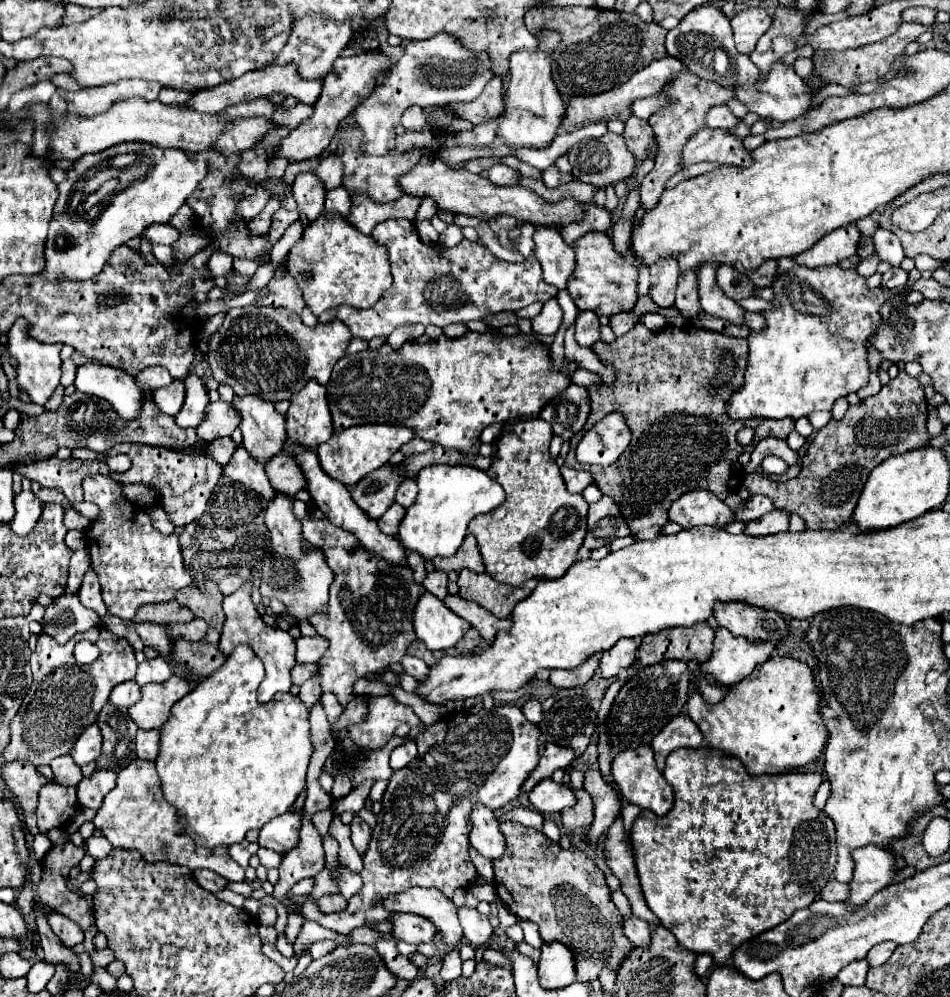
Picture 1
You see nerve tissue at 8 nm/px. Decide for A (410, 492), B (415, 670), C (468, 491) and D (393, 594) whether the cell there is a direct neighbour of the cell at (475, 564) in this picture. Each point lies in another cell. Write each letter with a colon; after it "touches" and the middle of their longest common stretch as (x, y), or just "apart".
A: apart
B: apart
C: touches (454, 552)
D: apart

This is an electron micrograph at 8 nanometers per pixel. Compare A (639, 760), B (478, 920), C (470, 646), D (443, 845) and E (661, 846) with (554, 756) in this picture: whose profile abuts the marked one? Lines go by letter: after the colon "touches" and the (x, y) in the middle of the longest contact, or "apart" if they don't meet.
A: apart
B: apart
C: apart
D: touches (532, 770)
E: apart

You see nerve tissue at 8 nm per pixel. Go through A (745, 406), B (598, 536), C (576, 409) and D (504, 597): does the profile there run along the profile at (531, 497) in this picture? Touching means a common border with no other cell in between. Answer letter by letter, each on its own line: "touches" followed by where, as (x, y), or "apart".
A: apart
B: touches (586, 524)
C: touches (548, 423)
D: touches (511, 584)

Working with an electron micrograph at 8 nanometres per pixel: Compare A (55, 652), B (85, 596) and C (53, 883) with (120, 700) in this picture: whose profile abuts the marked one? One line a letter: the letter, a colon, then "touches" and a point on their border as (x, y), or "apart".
A: touches (118, 684)
B: apart
C: apart

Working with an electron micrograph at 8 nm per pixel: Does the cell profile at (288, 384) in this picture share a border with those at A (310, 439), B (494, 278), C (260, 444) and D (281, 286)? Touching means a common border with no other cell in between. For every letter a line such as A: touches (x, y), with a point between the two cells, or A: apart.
A: touches (305, 385)
B: touches (347, 326)
C: touches (256, 396)
D: touches (278, 307)

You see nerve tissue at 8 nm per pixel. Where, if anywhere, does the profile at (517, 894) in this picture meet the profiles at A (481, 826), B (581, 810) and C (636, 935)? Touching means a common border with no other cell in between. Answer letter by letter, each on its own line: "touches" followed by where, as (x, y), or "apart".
A: touches (505, 842)
B: touches (563, 848)
C: touches (627, 936)

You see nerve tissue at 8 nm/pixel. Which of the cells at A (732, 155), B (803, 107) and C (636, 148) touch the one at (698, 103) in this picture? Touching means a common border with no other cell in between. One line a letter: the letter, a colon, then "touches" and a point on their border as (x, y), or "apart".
A: touches (685, 143)
B: touches (712, 81)
C: touches (652, 129)

